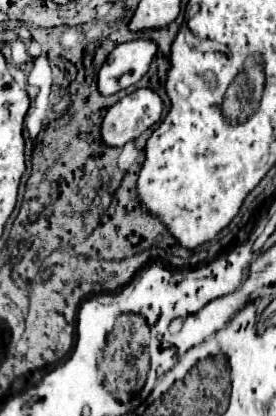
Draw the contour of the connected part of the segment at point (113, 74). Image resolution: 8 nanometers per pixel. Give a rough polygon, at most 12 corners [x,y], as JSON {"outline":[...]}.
{"outline":[[147,38],[119,44],[99,72],[99,92],[139,82],[157,54]]}

